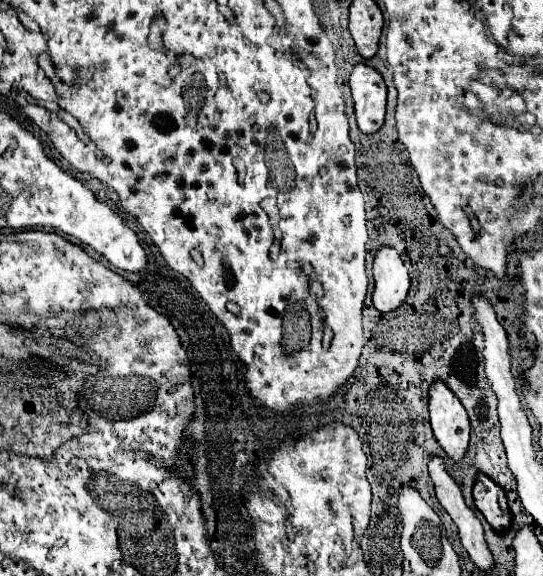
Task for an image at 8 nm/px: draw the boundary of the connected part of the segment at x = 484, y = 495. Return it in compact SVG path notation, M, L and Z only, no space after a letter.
M478 475L474 485L474 503L476 509L486 517L486 521L496 529L496 533L504 533L512 525L512 513L508 509L506 493L500 485L496 485L486 475Z

